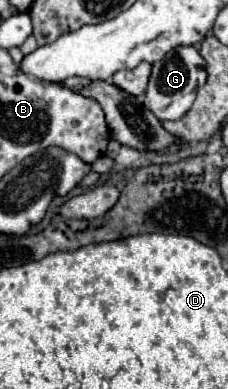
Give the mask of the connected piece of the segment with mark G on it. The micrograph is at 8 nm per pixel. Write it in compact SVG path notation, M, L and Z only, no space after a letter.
M176 47L172 53L166 53L164 59L152 65L152 77L146 89L146 99L144 105L160 117L160 121L166 119L180 119L188 113L196 99L196 91L200 85L206 83L206 61L194 47Z

